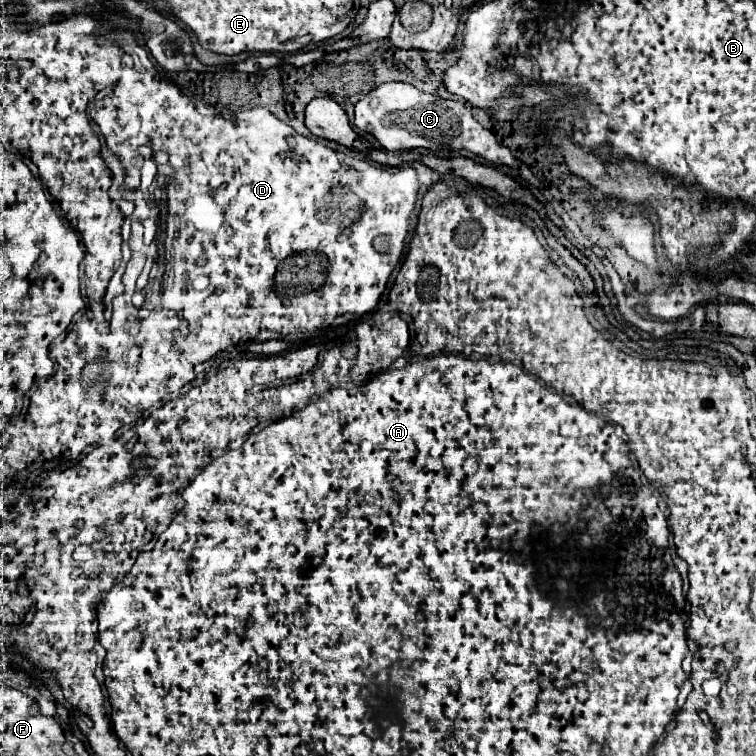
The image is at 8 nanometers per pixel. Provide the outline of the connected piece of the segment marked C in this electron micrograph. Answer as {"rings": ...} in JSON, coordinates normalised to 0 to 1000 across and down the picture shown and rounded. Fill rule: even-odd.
{"rings":[[[508,110],[489,120],[471,136],[468,165],[495,179],[511,200],[619,200],[646,210],[648,216],[685,224],[685,213],[677,200],[672,194],[664,194],[656,181],[624,155],[614,136],[561,123],[542,110]]]}

